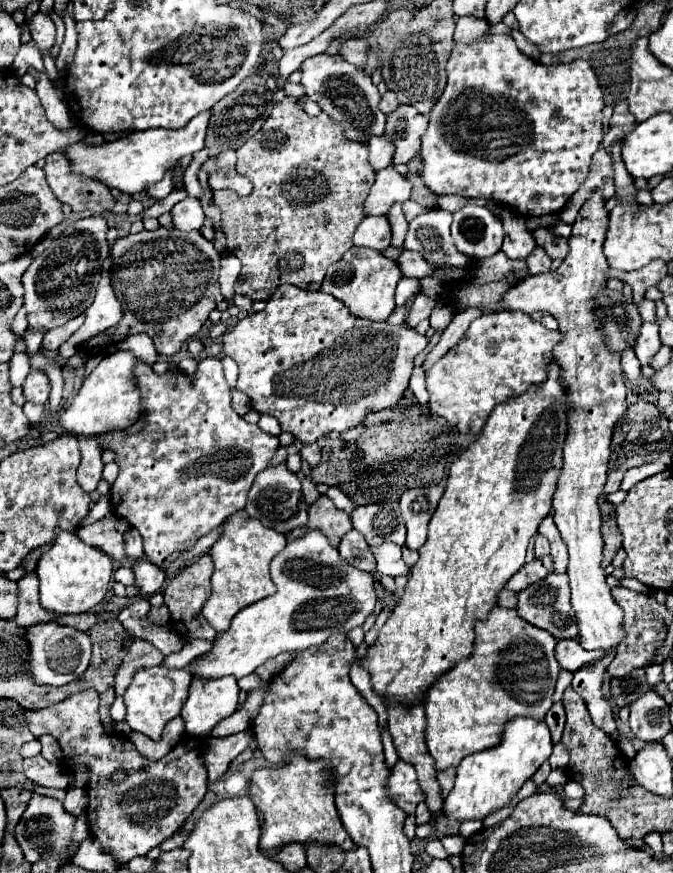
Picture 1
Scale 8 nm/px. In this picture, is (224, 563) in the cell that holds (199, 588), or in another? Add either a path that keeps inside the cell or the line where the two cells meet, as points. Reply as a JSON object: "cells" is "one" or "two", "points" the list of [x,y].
{"cells":"two","points":[[208,555],[212,558],[214,572],[211,576],[211,593],[203,606],[202,615],[218,633]]}

